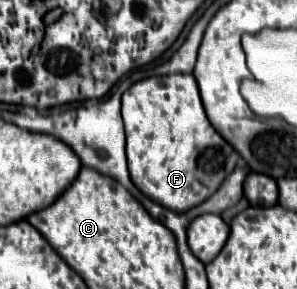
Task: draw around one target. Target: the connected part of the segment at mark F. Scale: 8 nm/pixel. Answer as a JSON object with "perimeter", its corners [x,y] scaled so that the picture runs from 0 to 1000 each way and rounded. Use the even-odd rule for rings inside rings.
{"perimeter":[[[646,256],[512,263],[458,284],[411,325],[411,408],[444,630],[478,671],[566,727],[626,734],[680,706],[795,581],[801,526],[700,422]],[[700,512],[734,526],[721,574],[667,554]]]}

